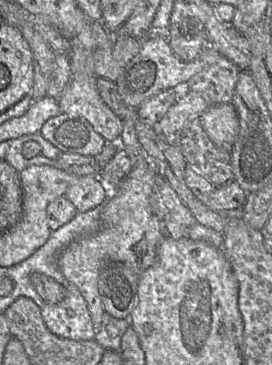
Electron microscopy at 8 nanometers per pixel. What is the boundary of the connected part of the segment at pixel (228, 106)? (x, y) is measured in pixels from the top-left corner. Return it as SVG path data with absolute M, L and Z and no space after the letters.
M231 103L211 105L200 114L200 122L216 146L232 151L239 132L239 117Z

